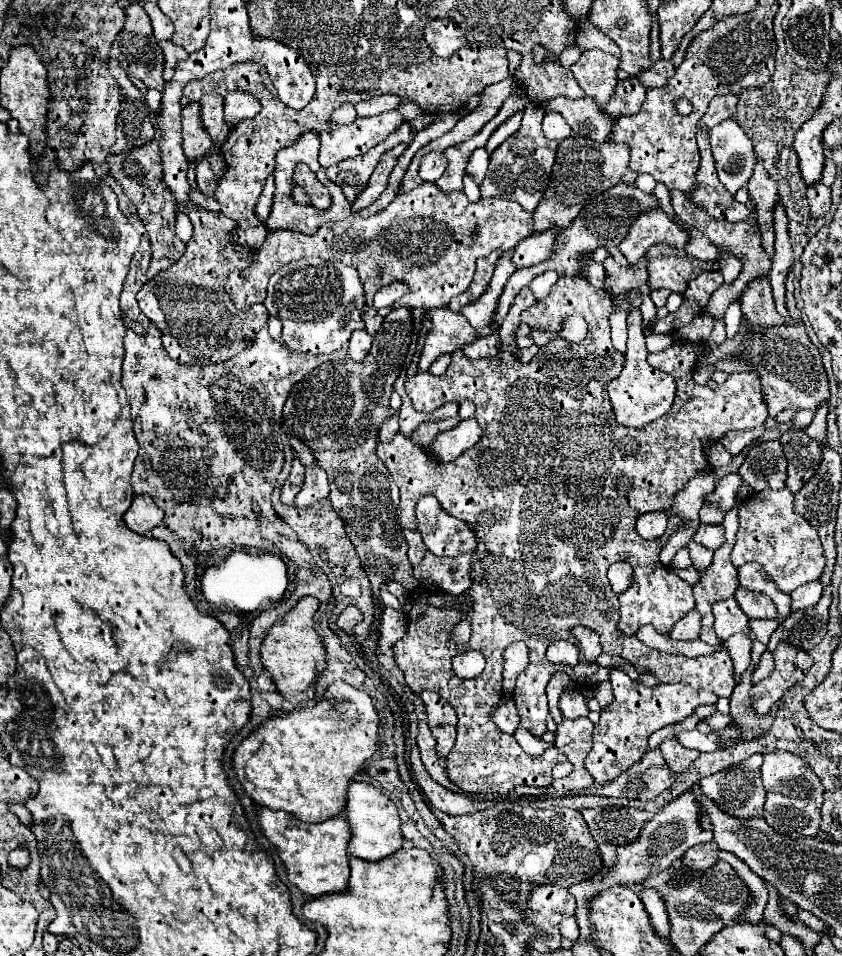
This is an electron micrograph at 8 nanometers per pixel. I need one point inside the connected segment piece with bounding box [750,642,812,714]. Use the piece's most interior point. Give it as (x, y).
(791, 664)

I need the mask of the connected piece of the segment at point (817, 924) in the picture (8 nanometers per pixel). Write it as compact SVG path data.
M798 910L798 918L800 918L800 922L802 922L804 926L808 926L810 930L820 932L820 930L824 928L824 924L822 924L814 914L810 914L810 912L806 912L806 910Z

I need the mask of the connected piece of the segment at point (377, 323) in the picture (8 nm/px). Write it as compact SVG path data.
M366 306L366 308L362 310L362 320L364 320L364 328L370 336L374 336L384 322L384 318L376 312L374 306Z

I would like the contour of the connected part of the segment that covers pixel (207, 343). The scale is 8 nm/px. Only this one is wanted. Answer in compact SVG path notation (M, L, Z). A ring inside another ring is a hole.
M194 208L188 212L194 226L194 236L186 246L186 254L166 272L148 280L138 292L138 306L162 334L162 346L172 360L178 364L206 364L218 362L218 356L232 358L246 350L256 334L267 323L267 316L261 320L259 303L242 312L232 306L230 296L224 290L228 274L236 268L246 268L256 260L254 248L242 248L230 242L234 220L222 212L208 212Z

